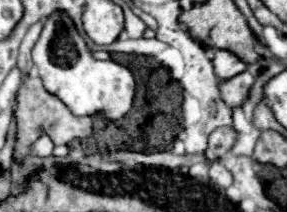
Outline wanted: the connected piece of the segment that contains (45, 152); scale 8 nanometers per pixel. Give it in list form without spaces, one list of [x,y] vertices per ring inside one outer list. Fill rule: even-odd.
[[[41,134],[41,136],[39,136],[39,140],[37,140],[35,146],[33,146],[33,152],[35,152],[37,156],[41,156],[41,158],[51,156],[51,152],[53,152],[53,142],[47,138],[47,134]]]

